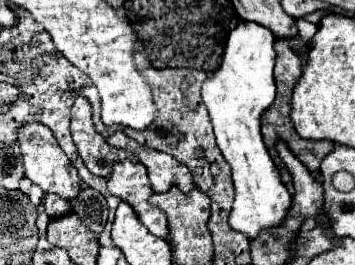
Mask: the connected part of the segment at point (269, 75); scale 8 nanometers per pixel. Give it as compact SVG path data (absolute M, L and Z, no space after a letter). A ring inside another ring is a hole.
M241 21L227 37L221 65L215 73L207 73L209 79L203 83L203 103L211 115L217 145L233 171L235 201L229 225L247 239L255 239L265 229L279 227L291 209L291 195L281 183L279 169L261 135L261 115L277 95L273 43L275 37L267 27Z

